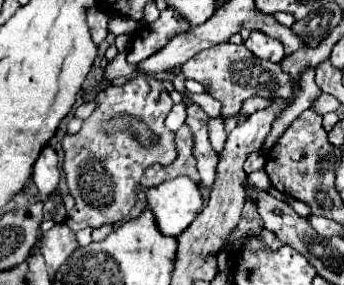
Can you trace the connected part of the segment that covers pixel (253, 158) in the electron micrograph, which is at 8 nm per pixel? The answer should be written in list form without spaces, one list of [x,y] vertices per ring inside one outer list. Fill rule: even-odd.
[[[253,152],[253,154],[249,154],[249,158],[247,158],[247,162],[245,162],[245,172],[247,172],[247,174],[257,172],[257,170],[261,170],[263,166],[265,166],[265,156],[259,154],[259,152]]]

